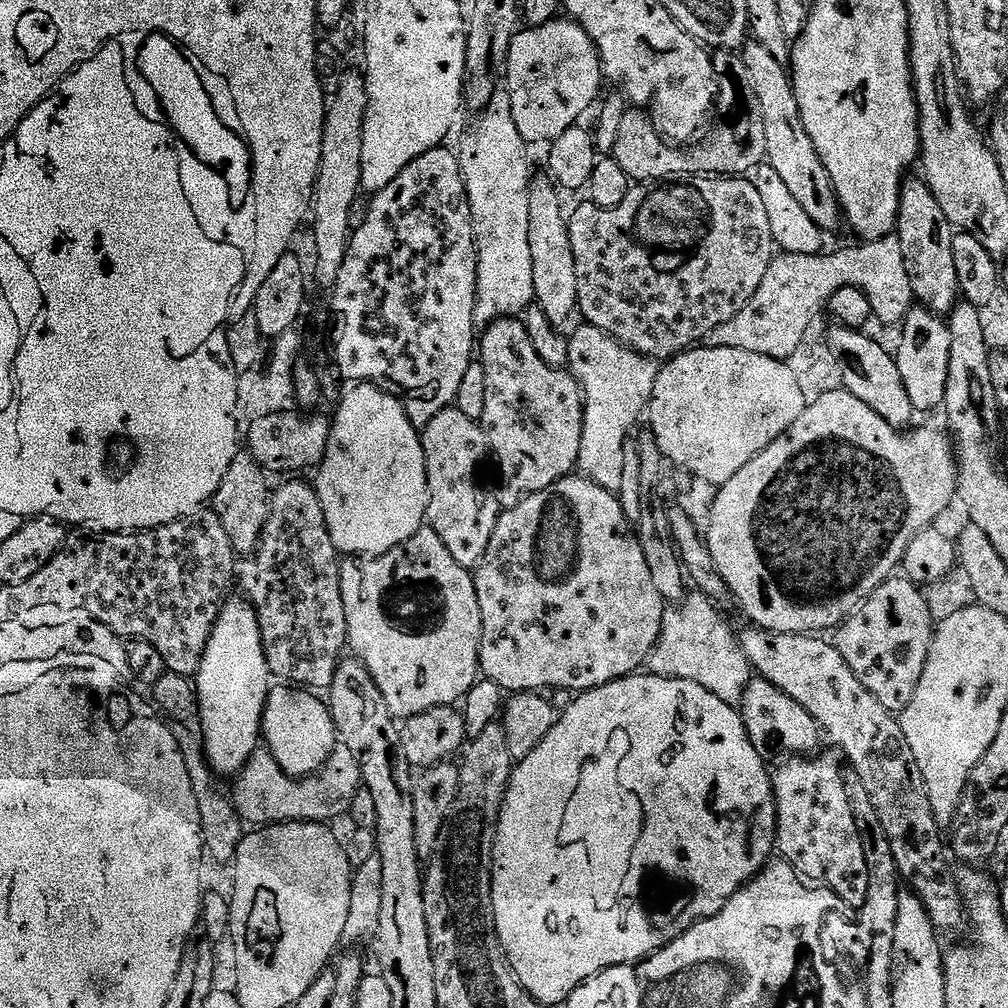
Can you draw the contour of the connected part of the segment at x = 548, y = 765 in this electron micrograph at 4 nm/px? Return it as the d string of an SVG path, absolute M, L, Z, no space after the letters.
M651 674L624 676L622 679L615 680L609 684L589 688L587 692L579 693L575 699L576 701L565 712L563 709L557 715L556 724L550 730L550 734L546 734L546 738L542 738L542 742L538 742L538 746L534 746L534 750L530 750L530 754L526 754L526 758L522 758L513 767L512 777L504 795L504 805L500 811L500 821L496 827L496 841L492 847L492 917L496 923L496 937L500 940L500 947L505 960L508 961L508 967L512 969L513 976L520 981L520 985L541 1006L548 1006L548 1004L563 1005L564 1001L568 999L568 995L579 984L583 984L584 981L589 980L596 973L604 971L605 968L612 968L616 964L635 964L643 960L645 956L652 955L658 945L663 946L670 943L674 938L682 938L682 934L686 934L689 926L696 923L698 919L696 911L699 908L701 917L714 915L723 906L725 900L729 900L748 881L753 880L757 872L764 871L766 865L773 859L774 853L777 851L776 795L772 789L774 776L770 768L768 772L767 766L764 765L767 764L765 757L760 756L758 750L754 750L754 742L750 742L750 738L746 734L746 726L742 722L739 711L733 705L722 702L722 698L716 697L715 694L710 694L710 690L706 690L706 686L698 686L698 682L675 680L673 676L653 676Z

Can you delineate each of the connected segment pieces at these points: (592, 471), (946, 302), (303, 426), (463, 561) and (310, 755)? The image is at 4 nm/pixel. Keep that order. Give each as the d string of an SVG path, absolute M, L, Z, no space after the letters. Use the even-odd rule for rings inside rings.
M584 322L581 323L581 328L577 330L573 336L570 336L568 340L568 363L567 367L570 369L570 374L580 383L580 389L584 392L584 418L583 418L583 432L582 432L582 444L579 447L579 462L577 467L579 471L588 477L589 480L594 481L596 484L602 486L609 492L617 493L622 483L622 453L624 446L624 440L633 433L633 426L637 422L639 416L640 419L645 415L646 409L652 402L652 391L654 390L654 382L658 378L658 374L661 370L661 365L655 360L651 360L648 356L639 356L633 348L627 348L626 345L621 344L620 341L608 336L602 330L598 330L593 324Z
M908 178L900 185L900 205L894 235L902 242L902 255L906 257L906 274L910 274L913 297L923 307L937 314L951 312L958 303L960 291L958 270L954 270L954 229L946 214L942 214L942 206L938 206L924 179Z
M299 411L270 414L251 421L246 428L246 451L263 466L265 473L300 474L303 468L315 469L326 454L332 425L329 417L301 414Z
M453 406L430 418L430 422L422 429L420 441L424 447L428 479L427 527L432 528L434 534L442 538L442 542L446 542L446 550L454 554L454 562L469 570L475 569L486 554L486 546L490 546L490 534L494 534L494 526L502 511L499 495L492 493L491 496L486 489L480 488L479 482L476 481L476 471L479 470L484 455L487 457L490 452L484 429L477 421L471 420Z
M300 686L273 687L264 707L262 740L272 757L288 776L303 778L319 772L336 748L338 737L332 709L319 695Z

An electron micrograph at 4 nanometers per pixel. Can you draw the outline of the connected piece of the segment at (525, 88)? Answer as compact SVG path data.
M553 18L544 24L525 27L517 31L508 51L506 69L506 91L510 98L510 110L514 114L514 126L518 126L518 134L529 145L547 145L556 140L566 130L577 127L580 115L599 101L602 96L600 84L605 83L604 70L600 66L600 55L596 53L596 43L586 34L586 30L571 18Z

